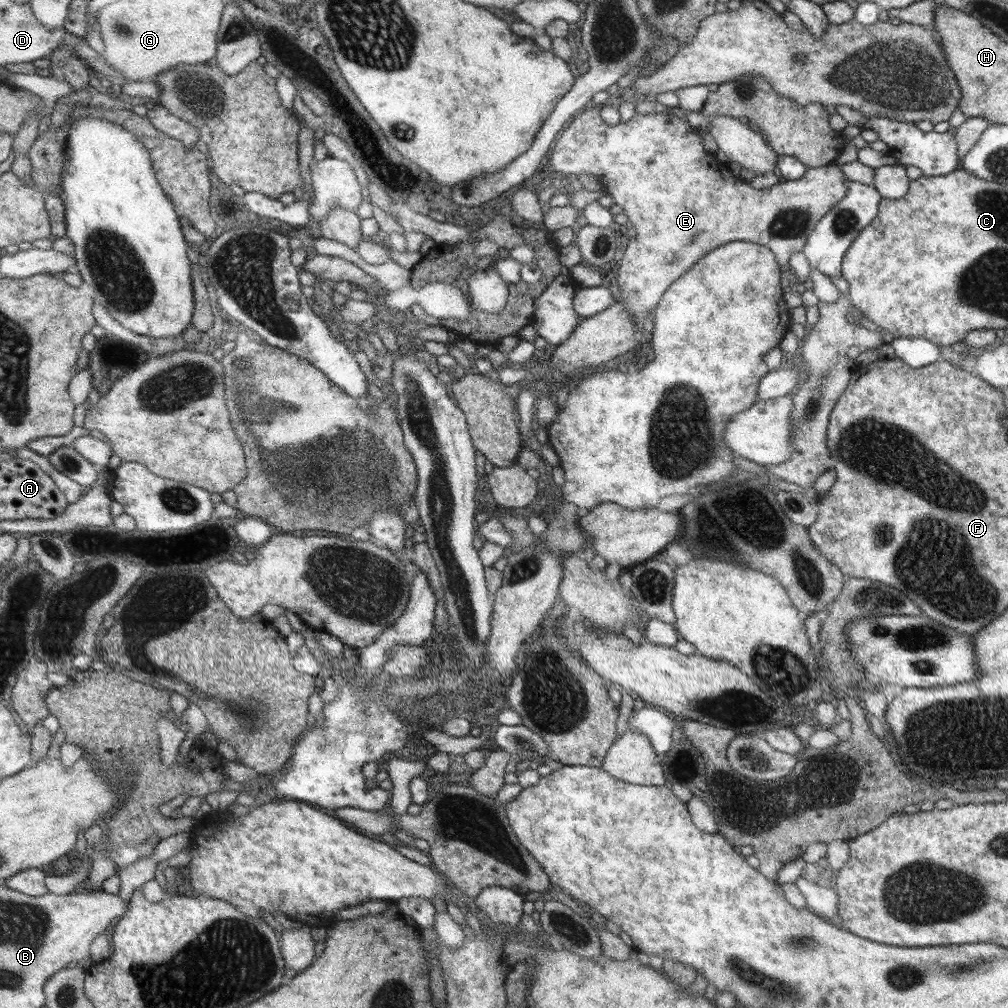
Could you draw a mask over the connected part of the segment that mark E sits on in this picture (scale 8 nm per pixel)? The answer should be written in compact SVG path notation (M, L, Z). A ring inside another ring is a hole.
M598 108L586 109L578 112L568 127L559 133L549 158L548 164L556 175L566 178L591 174L598 178L601 189L612 197L614 204L621 206L621 212L631 222L635 236L618 261L615 282L619 302L624 304L625 311L632 315L637 325L643 322L646 314L656 309L673 280L685 274L707 253L728 242L743 241L766 246L776 254L782 270L791 273L789 257L802 250L817 221L847 193L847 179L837 165L807 168L799 180L782 180L759 190L739 180L739 176L723 176L721 164L703 150L701 138L693 129L668 113L634 113L626 122L611 126L600 117Z

